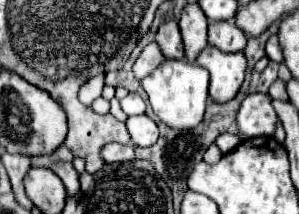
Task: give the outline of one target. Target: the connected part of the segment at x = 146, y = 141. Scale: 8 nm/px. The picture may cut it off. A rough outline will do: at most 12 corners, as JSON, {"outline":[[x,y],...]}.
{"outline":[[147,115],[127,119],[127,131],[137,147],[157,141],[157,125]]}

